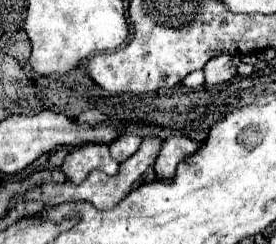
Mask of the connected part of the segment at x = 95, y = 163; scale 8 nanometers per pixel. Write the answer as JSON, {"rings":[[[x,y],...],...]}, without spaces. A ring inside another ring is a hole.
{"rings":[[[105,143],[81,145],[75,151],[71,151],[61,165],[61,171],[65,173],[67,181],[75,185],[79,185],[93,169],[101,169],[107,175],[115,175],[119,171],[119,163],[111,159],[109,147]]]}

